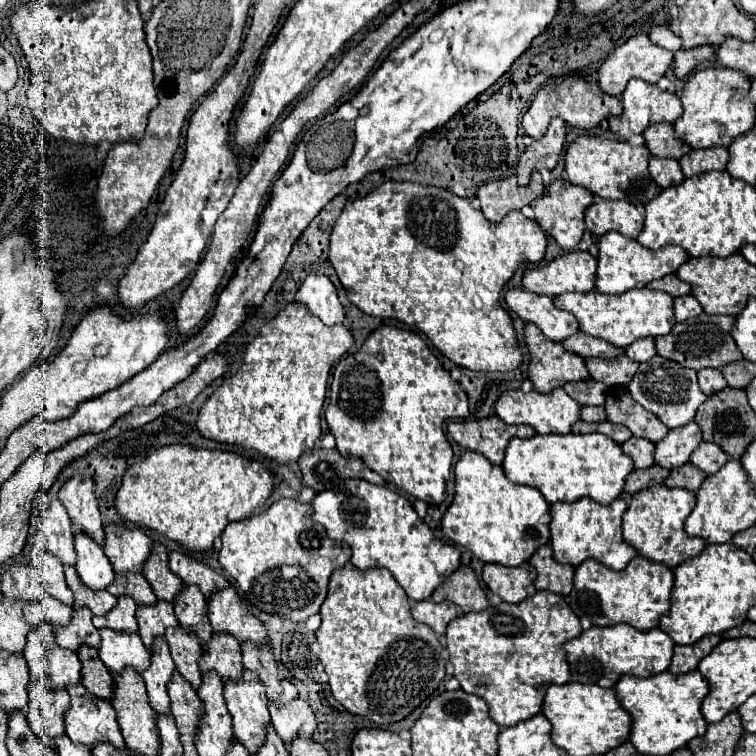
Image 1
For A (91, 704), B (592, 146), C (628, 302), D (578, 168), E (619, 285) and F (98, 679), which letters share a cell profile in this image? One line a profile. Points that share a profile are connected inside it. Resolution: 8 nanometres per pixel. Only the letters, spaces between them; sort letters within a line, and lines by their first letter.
A
B D
C
E
F

